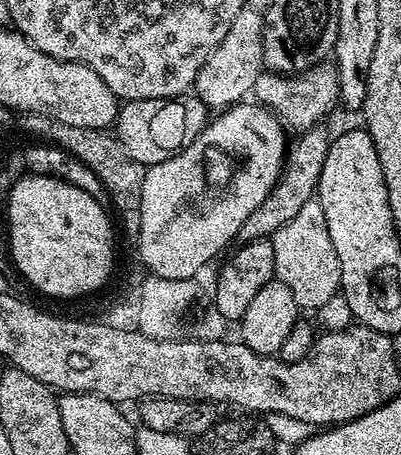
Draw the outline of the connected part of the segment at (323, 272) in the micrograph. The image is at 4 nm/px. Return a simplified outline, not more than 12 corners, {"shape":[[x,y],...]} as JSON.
{"shape":[[318,200],[270,237],[275,278],[322,311],[341,264]]}

